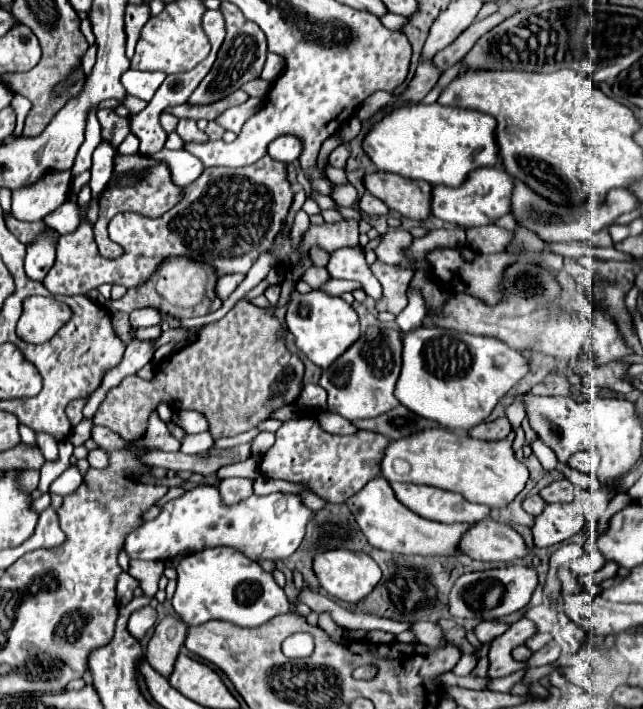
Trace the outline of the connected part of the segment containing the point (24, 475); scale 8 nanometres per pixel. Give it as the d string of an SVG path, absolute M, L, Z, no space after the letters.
M24 470L24 472L20 472L20 476L18 476L22 488L28 490L28 492L36 490L36 486L38 486L38 478L40 478L40 472L38 472L38 470Z

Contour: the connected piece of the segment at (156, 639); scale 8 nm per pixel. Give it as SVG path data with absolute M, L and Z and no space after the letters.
M166 616L156 624L154 634L146 646L146 660L162 676L170 676L174 660L184 644L186 630L188 630L188 624L174 616Z

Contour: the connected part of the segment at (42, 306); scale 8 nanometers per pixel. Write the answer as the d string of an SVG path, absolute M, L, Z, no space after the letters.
M32 296L23 302L22 315L17 322L16 334L24 342L42 344L50 340L62 324L70 320L70 308L54 298Z

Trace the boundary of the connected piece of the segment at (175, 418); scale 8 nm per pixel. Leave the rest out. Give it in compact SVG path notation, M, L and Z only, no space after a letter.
M174 412L172 414L172 422L178 424L180 428L184 428L186 432L206 432L208 430L208 422L200 412Z

